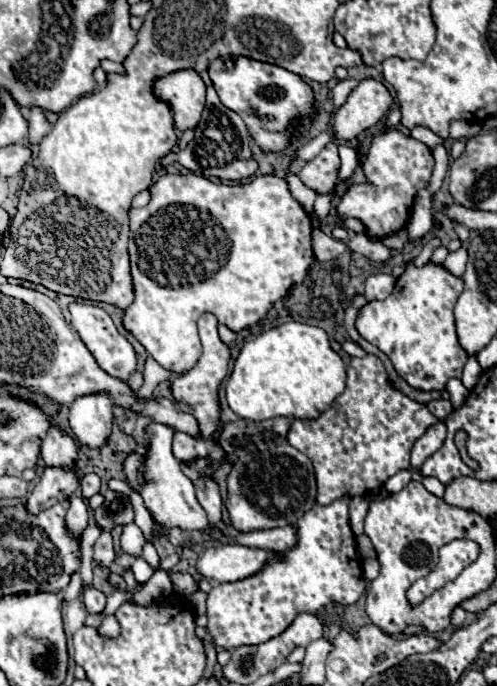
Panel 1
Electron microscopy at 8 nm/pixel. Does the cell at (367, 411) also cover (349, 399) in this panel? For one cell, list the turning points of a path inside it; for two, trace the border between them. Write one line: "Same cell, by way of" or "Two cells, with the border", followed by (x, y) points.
Same cell, by way of (357, 405)

